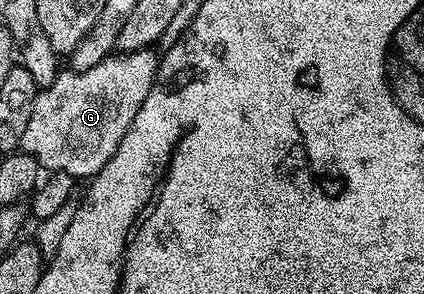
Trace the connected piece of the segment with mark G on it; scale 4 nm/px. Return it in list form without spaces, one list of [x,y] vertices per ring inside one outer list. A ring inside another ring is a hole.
[[[153,49],[134,51],[121,59],[105,58],[93,69],[77,72],[72,69],[58,70],[55,81],[47,88],[38,90],[35,97],[35,109],[31,113],[31,122],[23,133],[20,150],[24,154],[35,157],[39,165],[49,173],[66,171],[77,181],[88,180],[97,175],[107,161],[119,149],[119,141],[127,137],[131,129],[131,121],[135,121],[135,113],[139,113],[139,105],[147,101],[147,93],[151,93],[153,83],[157,79],[159,66],[158,52]]]

